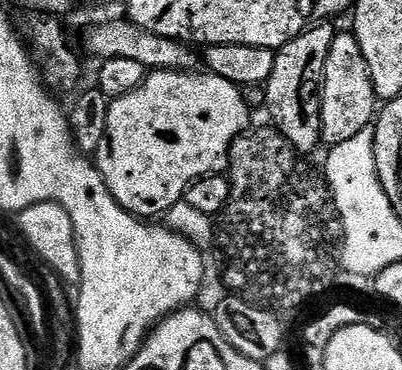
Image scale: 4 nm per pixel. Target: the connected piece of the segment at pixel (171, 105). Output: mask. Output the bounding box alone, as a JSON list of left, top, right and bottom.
[96,70,252,218]

